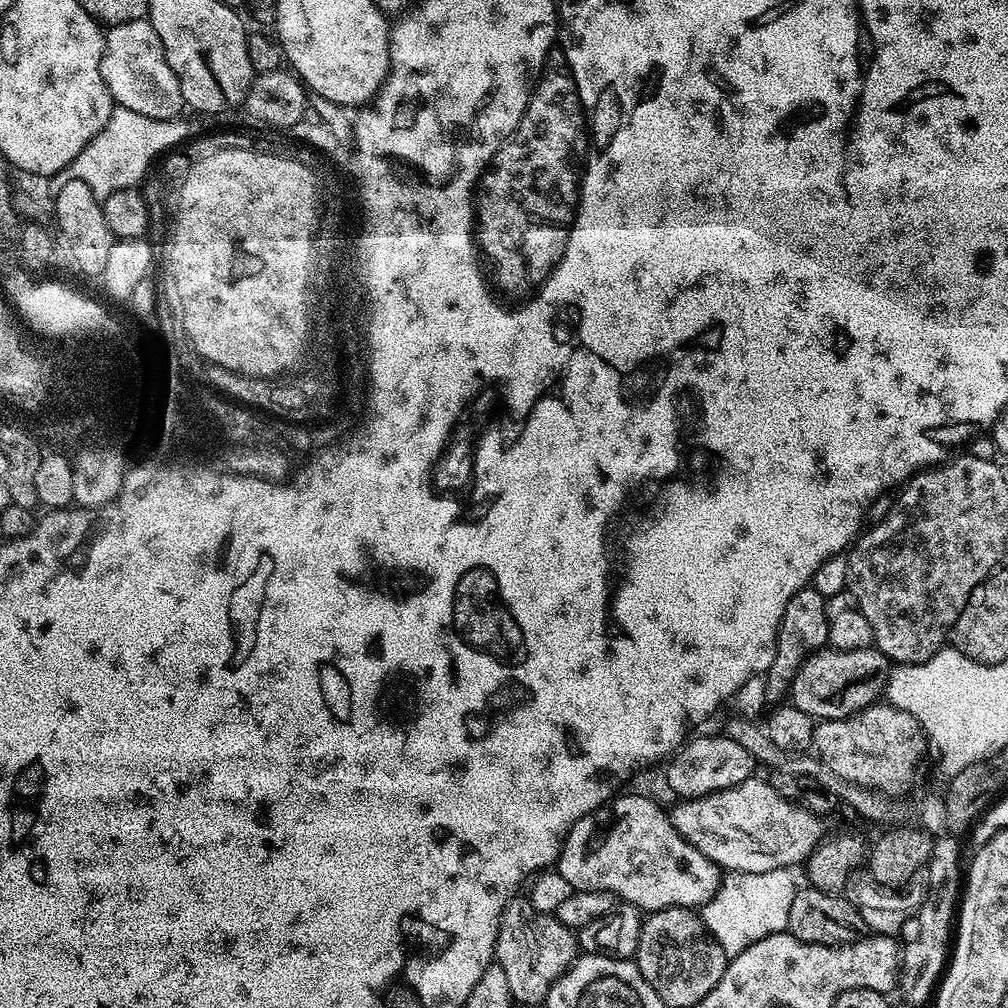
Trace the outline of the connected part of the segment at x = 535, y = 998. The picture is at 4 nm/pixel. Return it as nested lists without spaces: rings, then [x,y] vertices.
[[[517,894],[504,905],[496,935],[494,960],[506,974],[511,999],[520,1004],[543,1005],[553,981],[567,970],[578,956],[578,936],[555,915],[534,910],[523,895]]]

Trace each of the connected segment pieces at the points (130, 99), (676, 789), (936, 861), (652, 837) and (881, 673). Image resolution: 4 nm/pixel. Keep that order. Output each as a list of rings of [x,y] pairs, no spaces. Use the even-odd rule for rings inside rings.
[[[146,18],[107,29],[100,69],[108,93],[121,108],[159,120],[175,120],[183,113],[180,111],[185,111],[186,105],[178,86],[178,78],[174,70],[170,70],[170,62],[166,62],[166,54],[154,26]]]
[[[720,734],[720,736],[694,736],[683,747],[673,752],[667,761],[667,764],[669,763],[668,788],[676,795],[676,798],[693,800],[699,796],[709,796],[712,792],[721,792],[727,788],[733,788],[742,782],[753,779],[754,772],[752,772],[752,768],[754,769],[754,761],[752,755],[746,750],[742,750],[742,746],[738,746],[738,742],[734,742],[726,734]]]
[[[955,835],[936,836],[932,841],[932,853],[926,865],[928,884],[923,889],[923,899],[914,917],[916,940],[902,948],[902,967],[899,987],[904,987],[912,1004],[929,1003],[938,981],[946,968],[950,956],[950,941],[954,936],[954,921],[958,916],[958,905],[962,899],[962,864],[960,868],[960,844]]]
[[[620,794],[611,801],[610,809],[612,808],[612,825],[608,828],[608,833],[604,836],[604,841],[601,844],[592,844],[596,840],[596,819],[595,815],[582,818],[578,822],[572,824],[572,829],[568,831],[568,835],[564,837],[564,845],[560,847],[560,858],[556,861],[554,868],[562,874],[562,878],[566,878],[566,882],[570,882],[570,886],[577,892],[610,892],[613,896],[619,898],[621,901],[632,904],[639,908],[641,913],[649,914],[656,911],[661,911],[663,908],[698,908],[705,902],[709,901],[717,892],[720,881],[722,879],[722,872],[719,865],[713,863],[712,860],[706,858],[696,847],[690,846],[688,842],[681,838],[675,827],[672,825],[671,817],[648,796],[624,796]]]
[[[874,646],[858,649],[825,647],[806,657],[794,674],[790,702],[817,721],[837,720],[877,703],[876,696],[885,691],[890,661]]]

